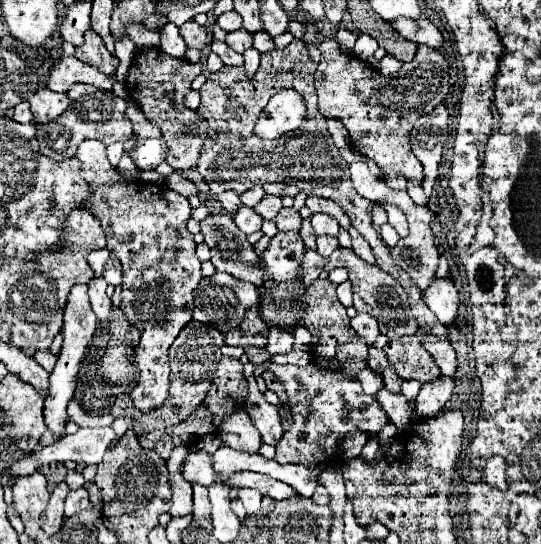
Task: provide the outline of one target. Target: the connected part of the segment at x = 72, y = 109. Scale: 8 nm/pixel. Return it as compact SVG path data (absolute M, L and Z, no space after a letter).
M76 83L68 89L70 107L60 115L60 119L54 119L52 123L38 125L36 139L40 143L40 153L50 159L68 159L76 155L76 147L86 139L98 139L104 145L110 145L114 141L128 141L132 137L132 125L124 117L126 101L116 97L112 91L102 91L92 85Z

